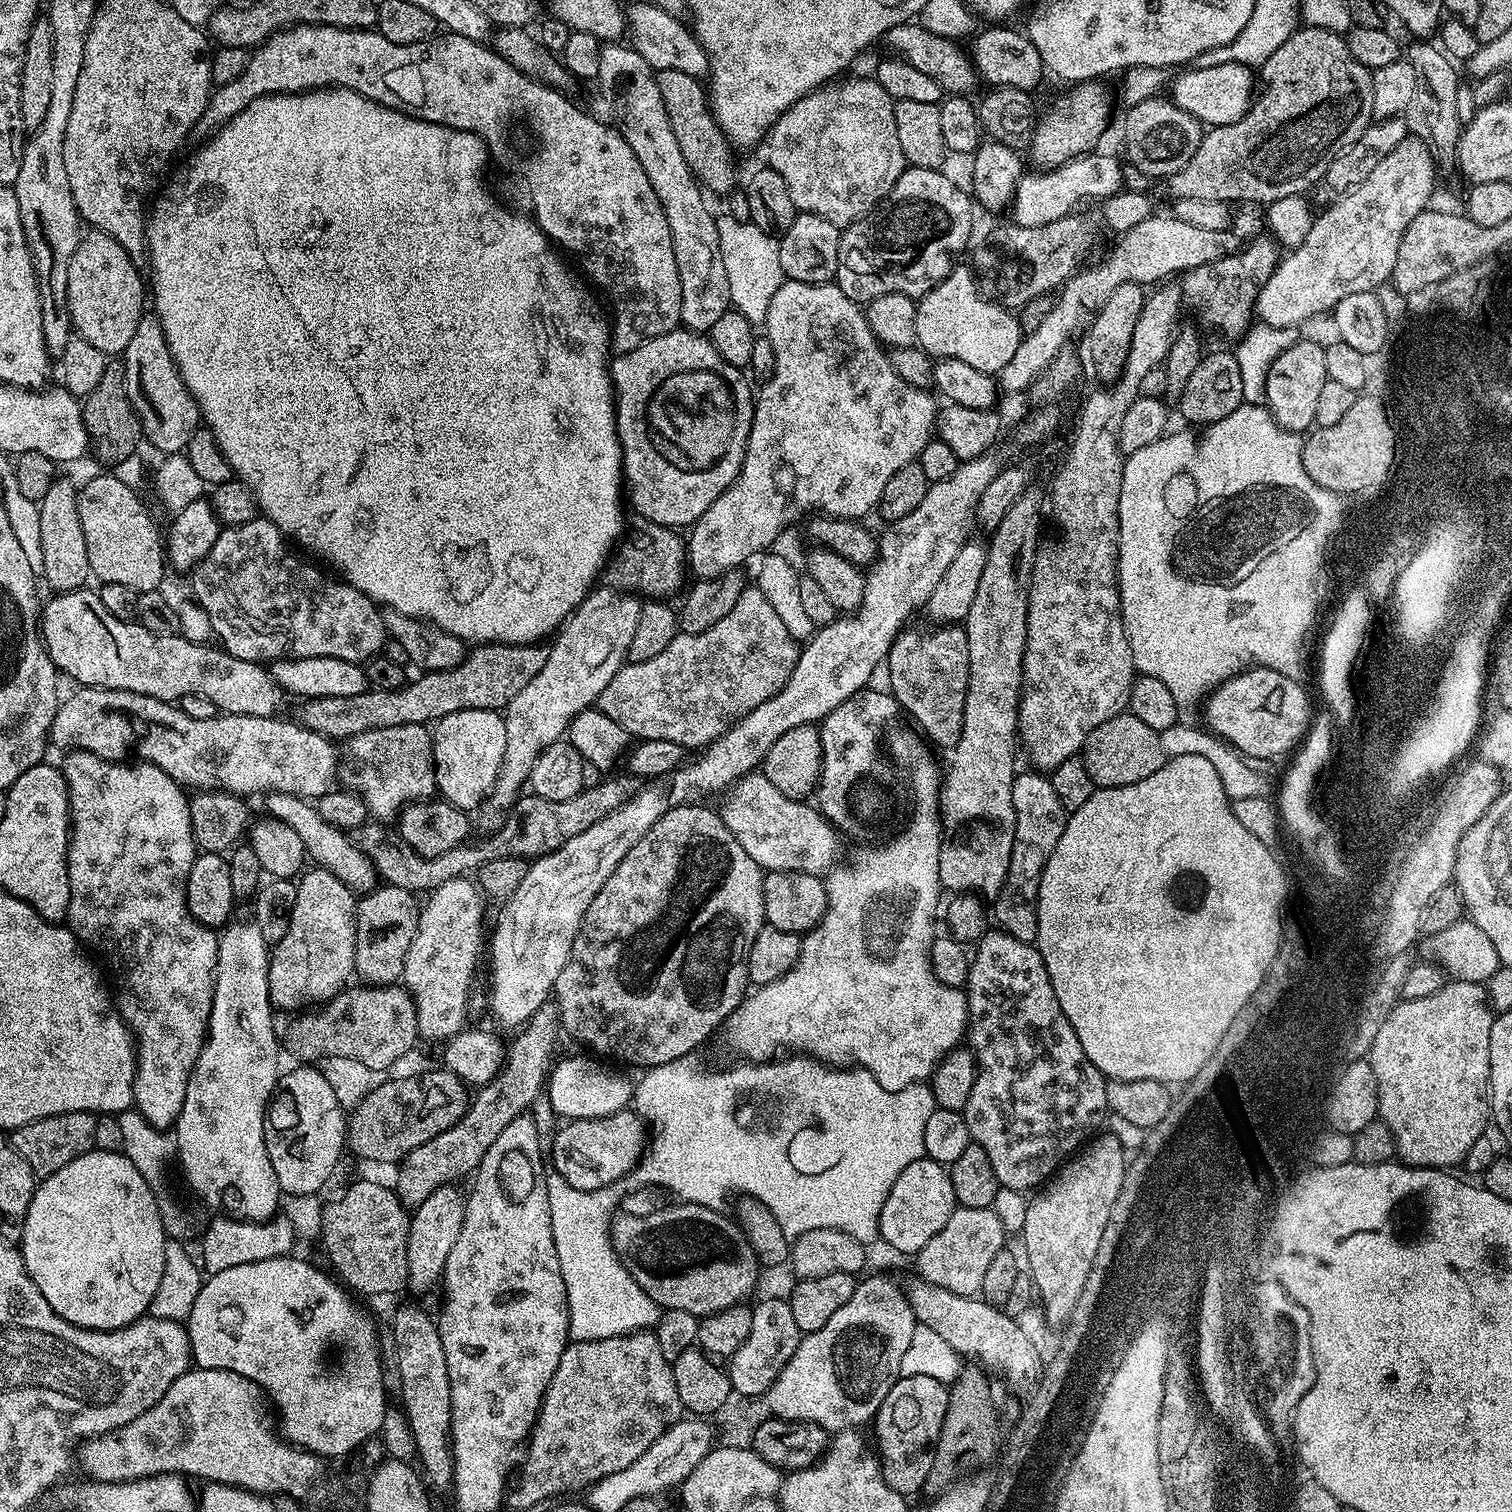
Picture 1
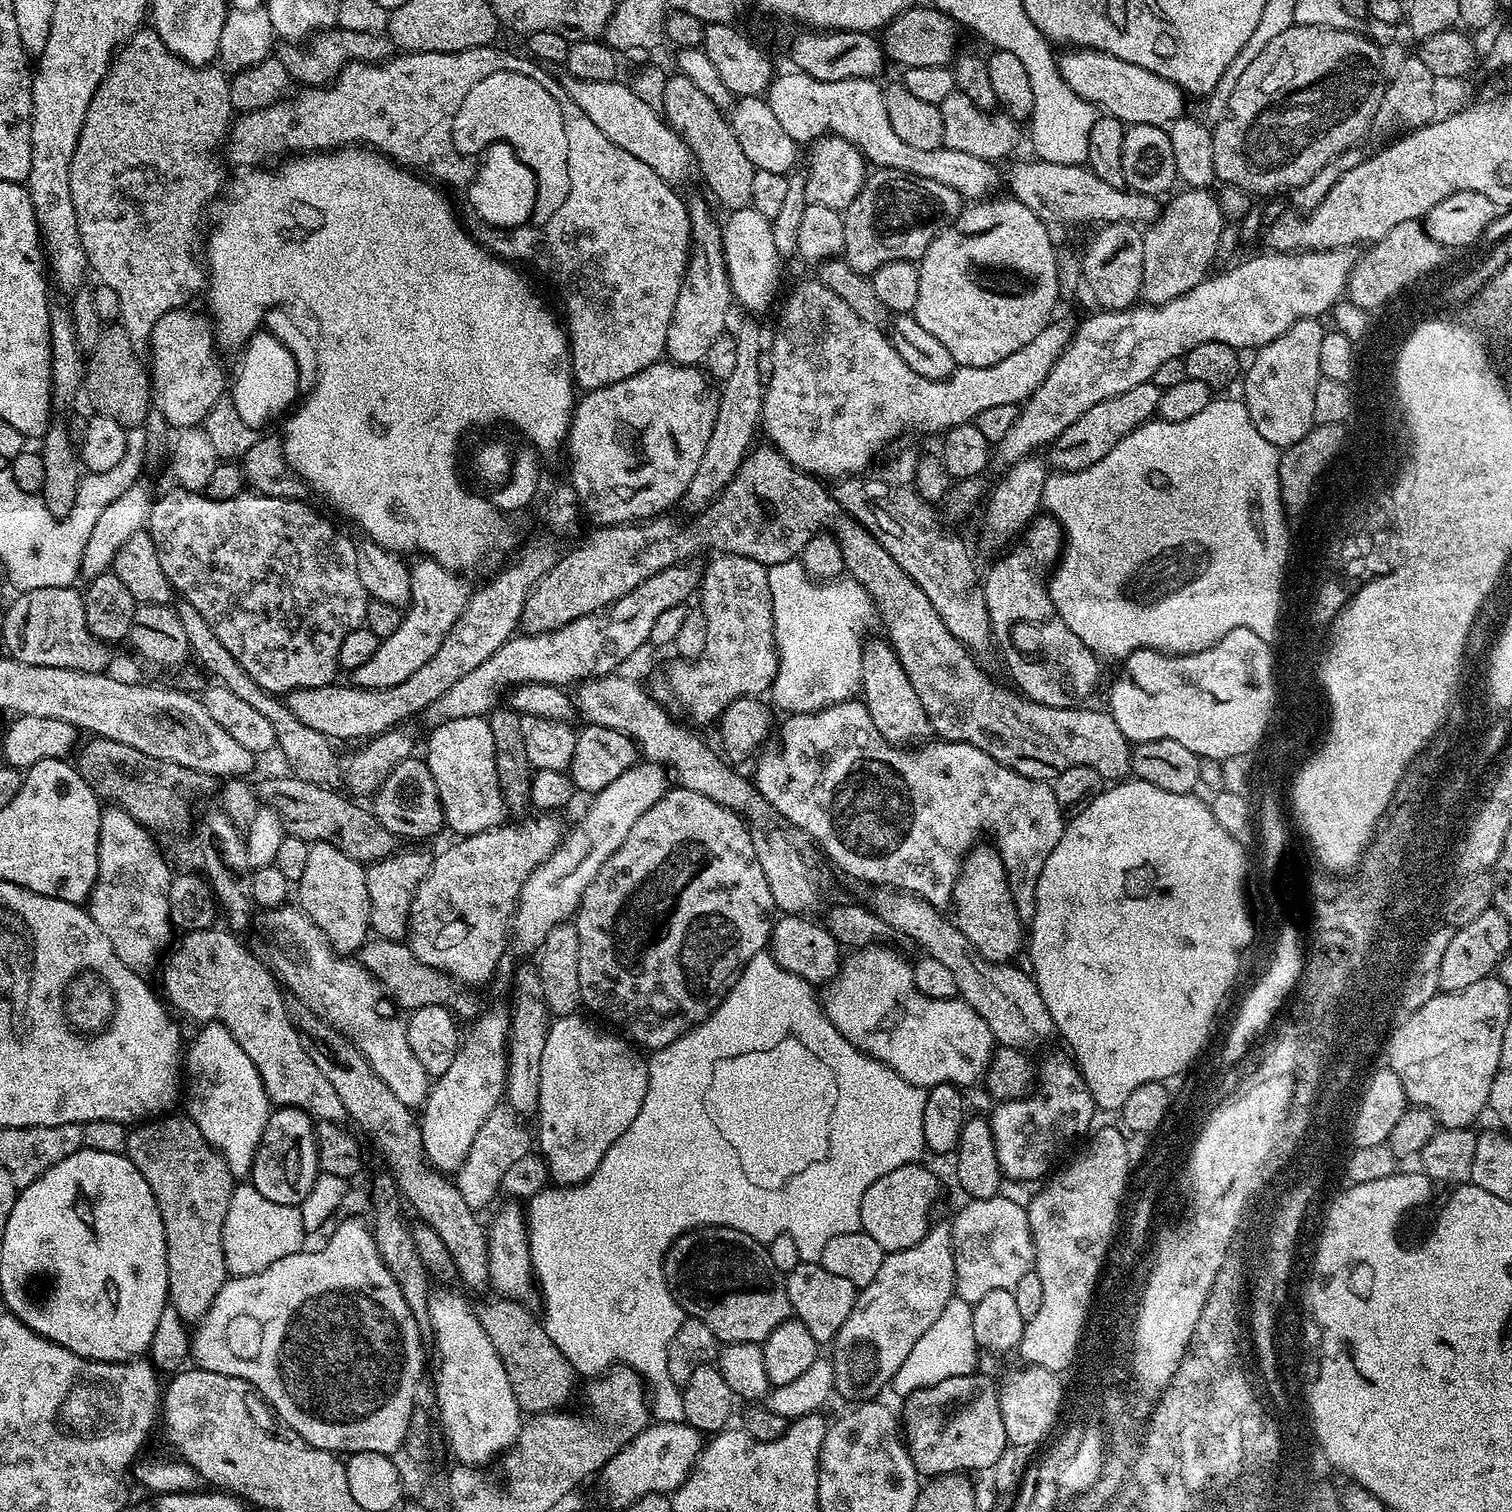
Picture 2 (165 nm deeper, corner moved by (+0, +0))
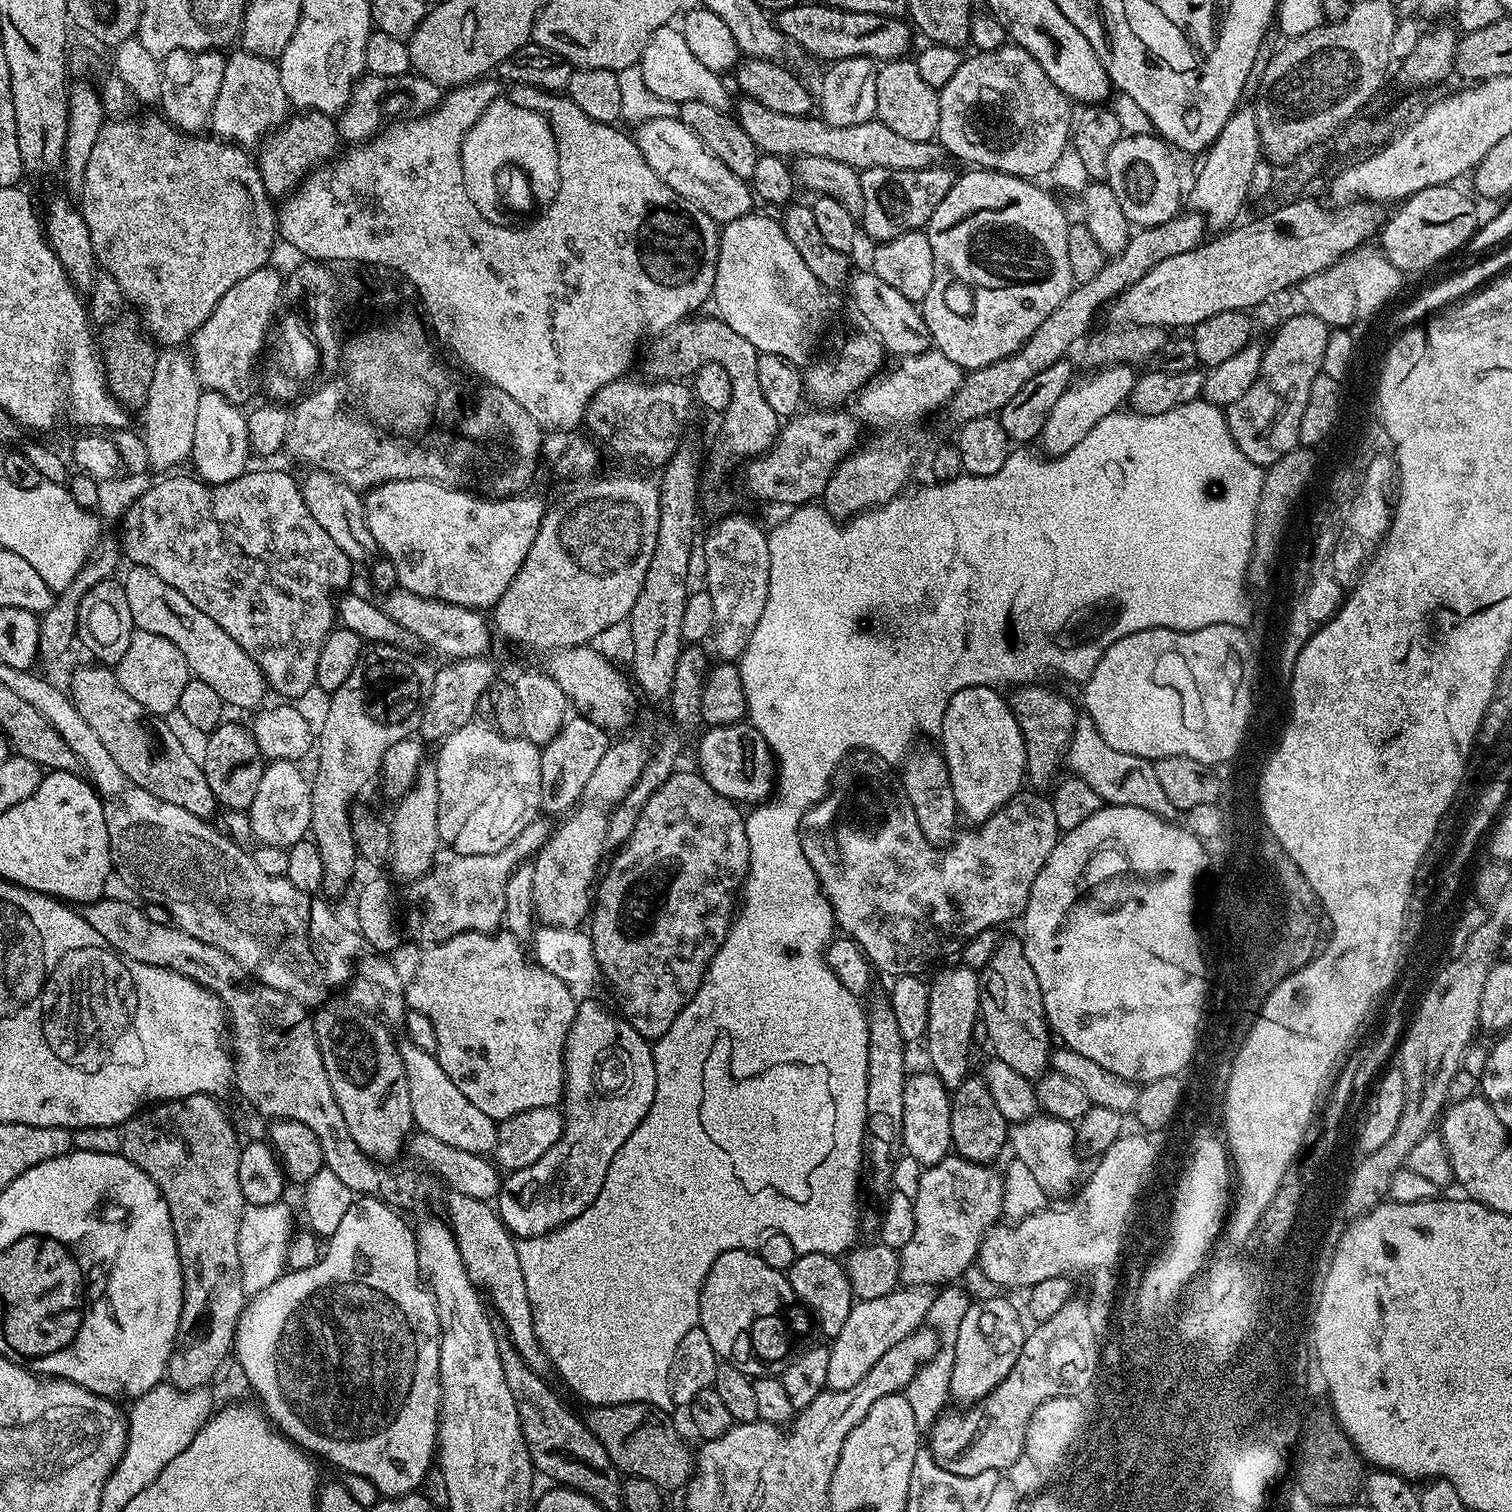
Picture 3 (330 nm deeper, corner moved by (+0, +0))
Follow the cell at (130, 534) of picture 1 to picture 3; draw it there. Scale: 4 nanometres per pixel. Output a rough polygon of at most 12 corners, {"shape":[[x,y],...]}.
{"shape":[[154,570],[122,583],[133,625],[174,642],[225,705],[259,709],[258,662]]}

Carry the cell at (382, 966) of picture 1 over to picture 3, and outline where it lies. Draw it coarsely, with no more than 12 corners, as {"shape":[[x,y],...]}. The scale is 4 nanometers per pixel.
{"shape":[[424,762],[390,820],[396,876],[415,882],[441,851],[438,770]]}

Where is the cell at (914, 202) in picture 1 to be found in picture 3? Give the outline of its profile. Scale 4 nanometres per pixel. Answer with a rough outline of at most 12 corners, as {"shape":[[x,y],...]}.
{"shape":[[865,168],[862,232],[921,231],[954,172]]}

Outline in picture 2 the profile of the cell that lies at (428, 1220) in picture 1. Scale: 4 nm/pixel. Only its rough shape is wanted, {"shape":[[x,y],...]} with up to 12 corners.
{"shape":[[507,1102],[486,1118],[454,1183],[486,1207],[534,1136]]}

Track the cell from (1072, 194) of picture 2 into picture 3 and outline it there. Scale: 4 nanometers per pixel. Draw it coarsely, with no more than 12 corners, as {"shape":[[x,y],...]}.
{"shape":[[741,99],[736,120],[761,153],[852,168],[920,170],[944,147],[872,119],[856,126],[778,114]]}

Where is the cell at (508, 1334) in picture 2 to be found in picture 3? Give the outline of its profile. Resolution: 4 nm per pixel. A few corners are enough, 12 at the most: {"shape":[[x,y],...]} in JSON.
{"shape":[[602,1404],[586,1423],[625,1477],[665,1493],[694,1452],[653,1404]]}

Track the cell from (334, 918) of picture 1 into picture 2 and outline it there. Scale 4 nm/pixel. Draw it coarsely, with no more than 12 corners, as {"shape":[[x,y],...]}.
{"shape":[[315,842],[298,907],[341,954],[370,936],[366,868]]}

